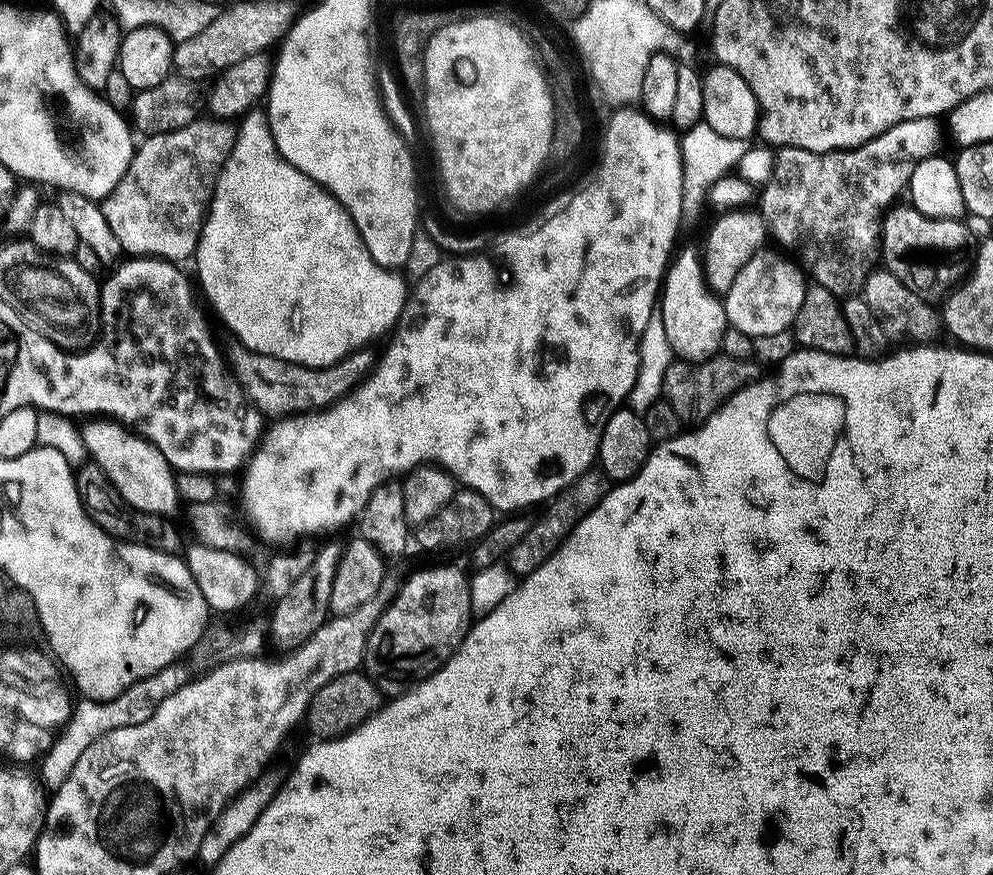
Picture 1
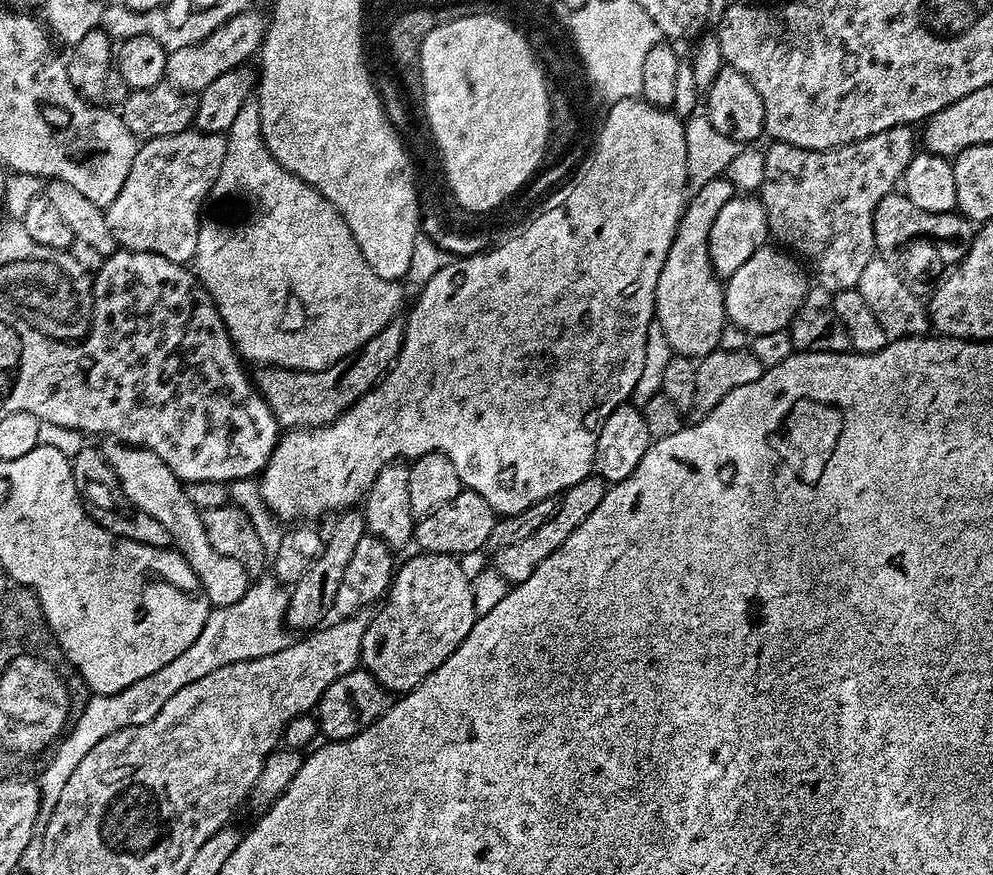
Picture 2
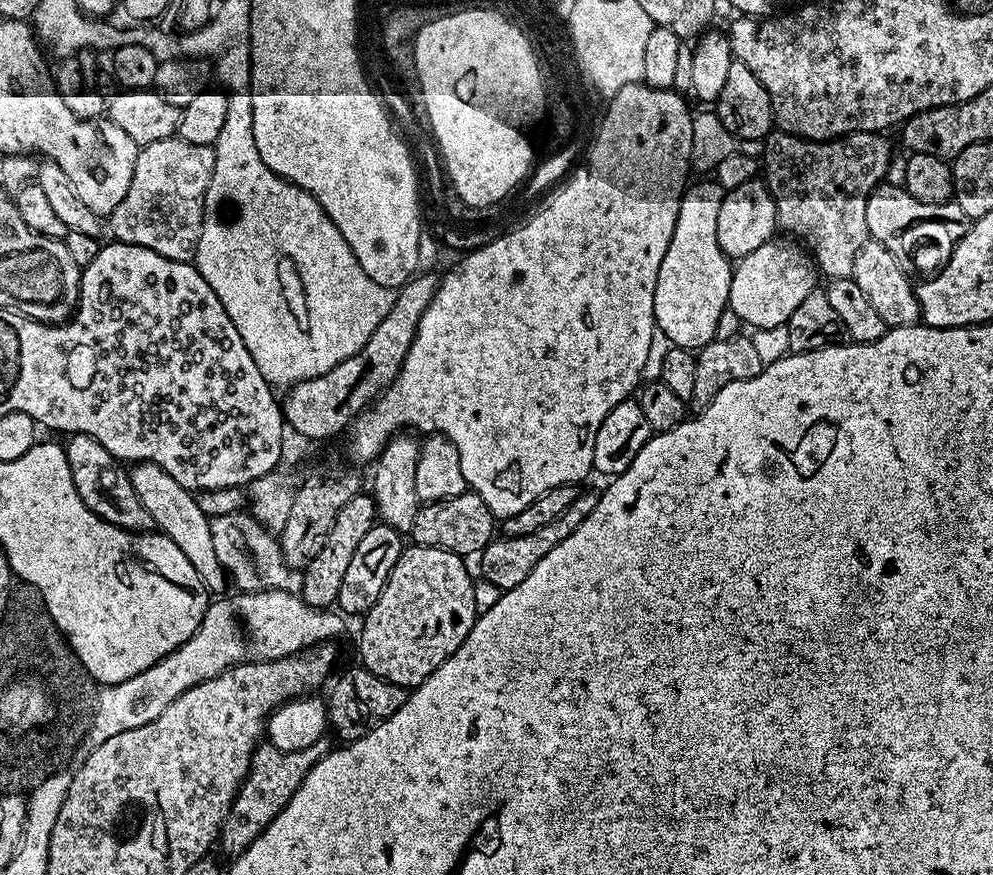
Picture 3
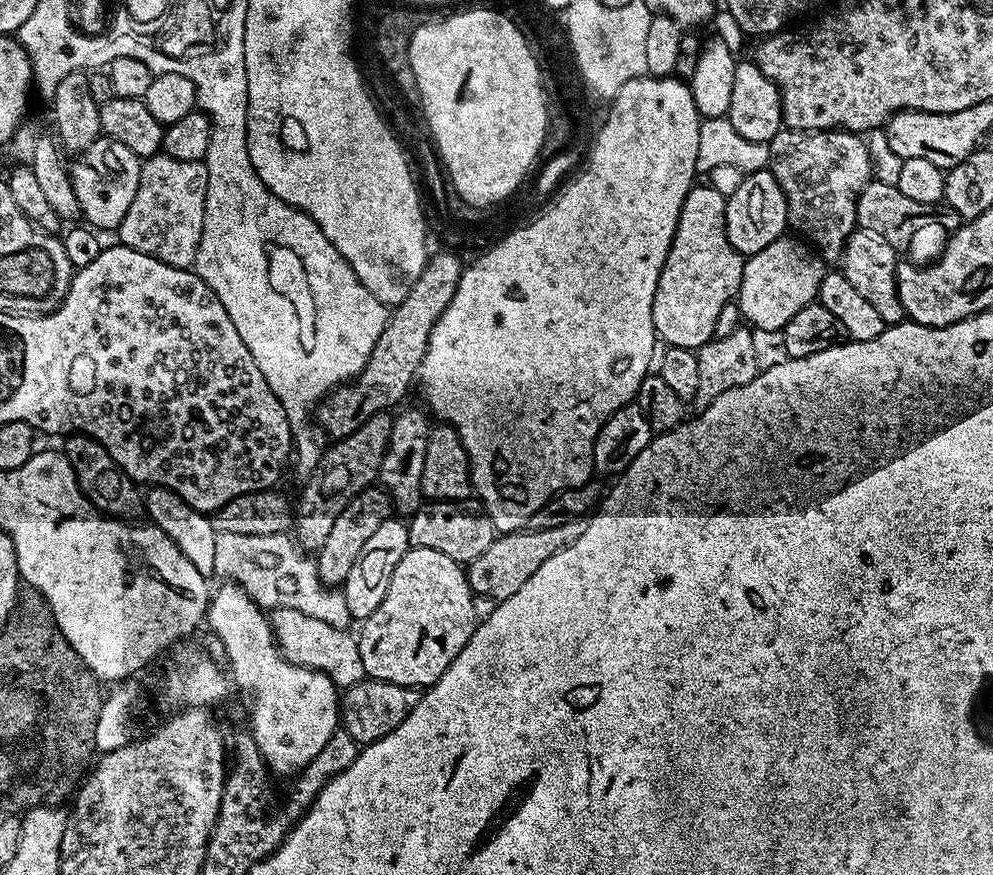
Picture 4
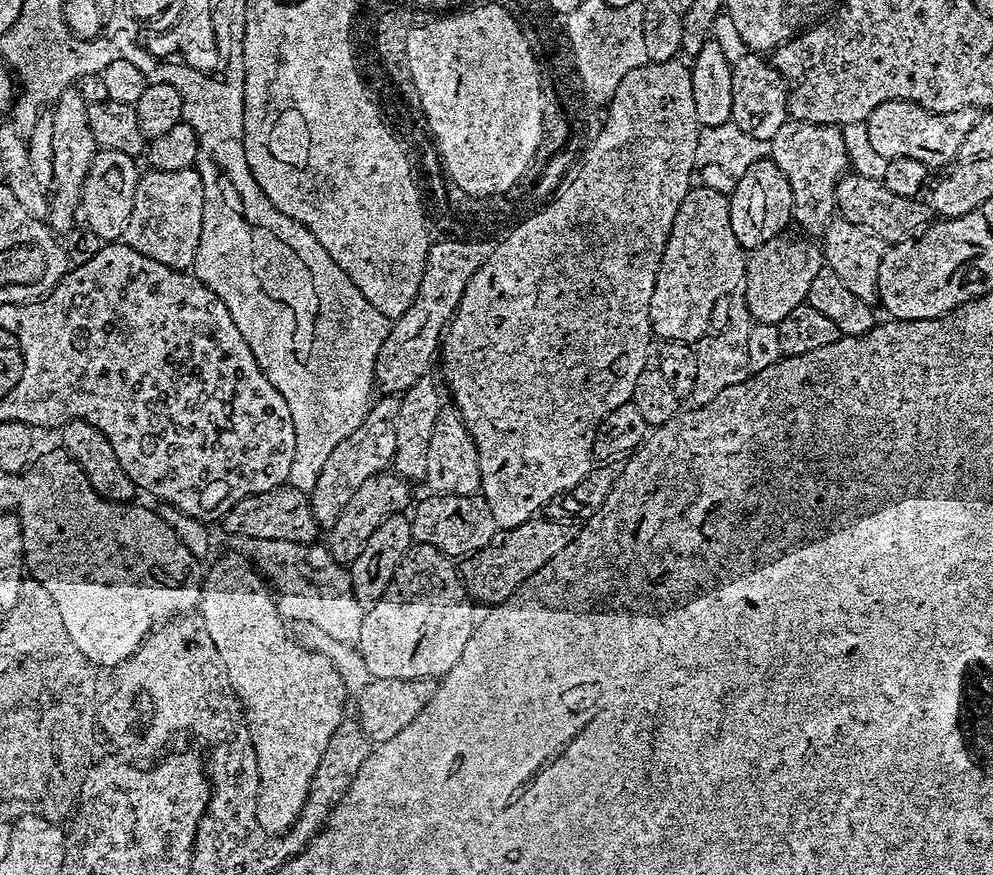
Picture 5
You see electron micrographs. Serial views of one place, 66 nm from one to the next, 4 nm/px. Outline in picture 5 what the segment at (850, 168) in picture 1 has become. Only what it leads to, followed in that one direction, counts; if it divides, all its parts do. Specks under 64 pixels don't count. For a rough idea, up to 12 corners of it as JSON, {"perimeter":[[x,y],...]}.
{"perimeter":[[789,118],[770,158],[793,221],[823,237],[837,215],[848,144],[834,124]]}

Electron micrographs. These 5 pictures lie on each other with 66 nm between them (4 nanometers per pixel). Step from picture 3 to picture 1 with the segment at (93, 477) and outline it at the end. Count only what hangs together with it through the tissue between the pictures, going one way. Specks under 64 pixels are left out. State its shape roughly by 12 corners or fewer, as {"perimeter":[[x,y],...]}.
{"perimeter":[[88,474],[78,480],[88,517],[110,538],[180,556],[167,515],[130,506]]}

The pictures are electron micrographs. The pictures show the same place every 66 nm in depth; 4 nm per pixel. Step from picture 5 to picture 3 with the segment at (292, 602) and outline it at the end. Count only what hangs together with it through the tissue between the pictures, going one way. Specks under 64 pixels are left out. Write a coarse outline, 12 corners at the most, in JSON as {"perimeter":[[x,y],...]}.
{"perimeter":[[241,510],[209,519],[214,554],[245,592],[301,593],[279,539]]}

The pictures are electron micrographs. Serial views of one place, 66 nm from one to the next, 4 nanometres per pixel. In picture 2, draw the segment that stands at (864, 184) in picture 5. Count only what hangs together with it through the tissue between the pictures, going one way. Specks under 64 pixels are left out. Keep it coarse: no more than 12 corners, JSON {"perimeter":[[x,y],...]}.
{"perimeter":[[878,202],[879,259],[930,294],[972,245],[959,211]]}

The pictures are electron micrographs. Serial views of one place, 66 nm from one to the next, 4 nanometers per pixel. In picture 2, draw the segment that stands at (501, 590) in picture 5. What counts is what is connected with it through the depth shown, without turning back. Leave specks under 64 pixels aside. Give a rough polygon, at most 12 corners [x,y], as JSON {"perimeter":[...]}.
{"perimeter":[[593,474],[567,488],[534,534],[495,553],[509,585],[526,582],[602,502]]}

